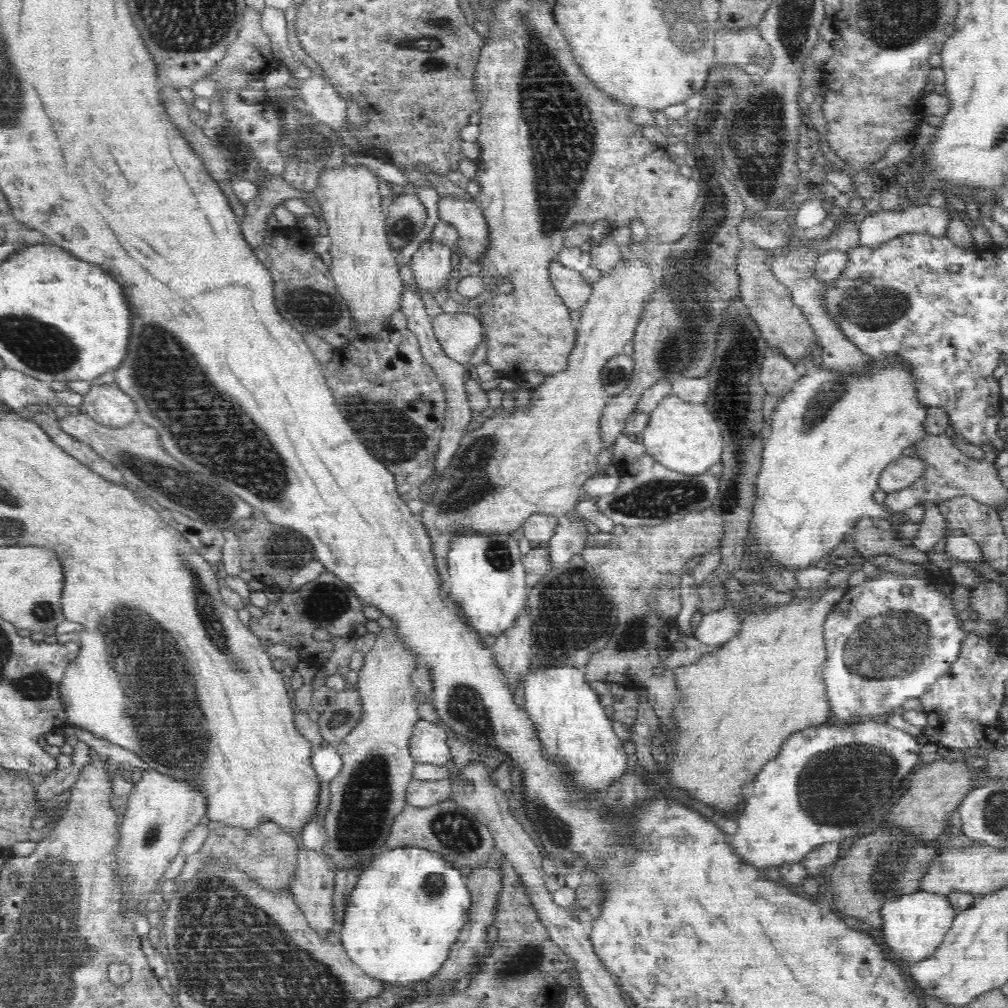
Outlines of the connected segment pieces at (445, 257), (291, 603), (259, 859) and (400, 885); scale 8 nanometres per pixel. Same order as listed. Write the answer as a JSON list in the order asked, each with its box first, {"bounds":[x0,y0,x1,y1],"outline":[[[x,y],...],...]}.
[{"bounds":[411,238,456,293],"outline":[[[427,238],[411,258],[417,288],[424,293],[438,292],[447,286],[447,279],[454,270],[456,247],[442,246]]]},{"bounds":[247,570,367,671],"outline":[[[325,570],[316,580],[304,584],[296,592],[283,593],[277,602],[268,603],[264,616],[252,617],[247,627],[256,633],[265,648],[274,644],[290,644],[303,658],[306,669],[313,671],[324,665],[334,649],[330,640],[316,640],[314,632],[322,628],[330,636],[353,638],[354,628],[367,622],[362,608],[363,602],[352,592],[351,586]]]},{"bounds":[176,821,299,892],"outline":[[[262,821],[260,825],[252,829],[220,825],[209,832],[205,844],[196,855],[186,858],[184,868],[176,877],[176,883],[182,887],[196,876],[204,862],[210,857],[218,857],[223,861],[234,862],[248,876],[254,877],[255,882],[266,889],[271,889],[272,892],[280,892],[281,889],[291,890],[299,848],[299,839],[284,828],[280,828],[276,822]]]},{"bounds":[336,846,471,986],"outline":[[[416,846],[386,848],[374,855],[360,872],[342,926],[336,930],[350,960],[361,968],[363,974],[397,986],[409,986],[434,976],[444,960],[448,960],[452,944],[456,944],[458,934],[468,923],[471,896],[464,878],[459,868],[454,868],[430,849]]]}]

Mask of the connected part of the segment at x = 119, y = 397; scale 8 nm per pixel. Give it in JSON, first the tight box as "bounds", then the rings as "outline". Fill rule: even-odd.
{"bounds":[81,382,137,428],"outline":[[[115,382],[91,386],[82,398],[81,407],[92,420],[108,428],[118,428],[137,420],[136,403]]]}

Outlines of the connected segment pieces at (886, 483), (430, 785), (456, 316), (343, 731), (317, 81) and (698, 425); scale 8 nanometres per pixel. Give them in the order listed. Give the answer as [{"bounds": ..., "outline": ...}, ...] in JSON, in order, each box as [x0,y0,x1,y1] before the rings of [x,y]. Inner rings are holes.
[{"bounds":[878,456,925,494],"outline":[[[902,456],[887,464],[878,478],[879,488],[887,494],[896,494],[924,476],[925,464],[920,457]]]},{"bounds":[407,779,451,808],"outline":[[[413,779],[407,789],[407,805],[417,808],[428,807],[451,798],[448,779],[440,781],[418,781]]]},{"bounds":[432,312,483,366],"outline":[[[454,312],[442,313],[432,319],[433,333],[441,348],[452,359],[469,366],[472,354],[483,340],[483,324],[470,314]]]},{"bounds":[318,683,362,745],"outline":[[[352,683],[344,691],[340,691],[334,704],[329,706],[319,716],[318,728],[322,733],[324,744],[335,745],[348,736],[362,716],[360,693]]]},{"bounds":[299,73,347,134],"outline":[[[313,73],[301,81],[299,88],[311,116],[341,134],[346,122],[347,102],[340,100],[331,81]]]},{"bounds":[639,394,723,475],"outline":[[[674,394],[668,395],[658,403],[658,406],[649,414],[648,424],[639,432],[639,436],[642,437],[647,455],[670,470],[689,475],[702,474],[713,464],[721,462],[723,437],[714,415],[710,414],[706,405],[684,402]]]}]

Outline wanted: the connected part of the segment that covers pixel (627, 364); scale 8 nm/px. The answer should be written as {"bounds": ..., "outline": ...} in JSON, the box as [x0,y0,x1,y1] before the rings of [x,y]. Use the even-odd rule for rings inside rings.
{"bounds":[601,354,635,397],"outline":[[[617,354],[606,364],[601,373],[601,385],[606,397],[624,392],[634,375],[635,363],[632,356]]]}

